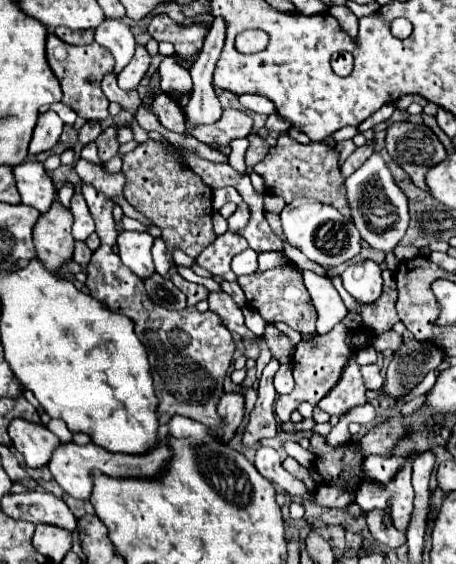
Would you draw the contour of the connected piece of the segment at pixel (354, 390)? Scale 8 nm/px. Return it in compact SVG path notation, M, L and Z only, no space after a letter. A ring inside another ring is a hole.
M352 360L344 366L336 386L324 396L318 406L330 416L340 416L354 406L366 404L366 386L362 380L352 380Z

